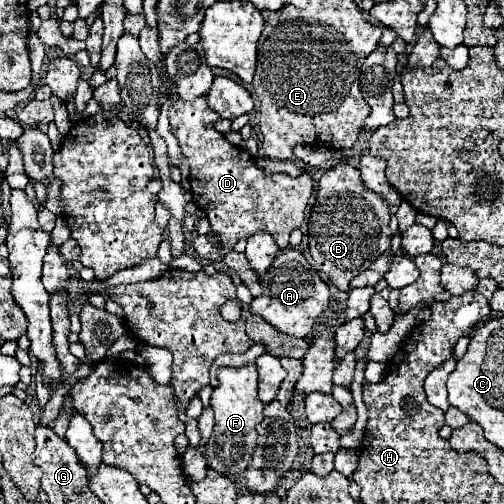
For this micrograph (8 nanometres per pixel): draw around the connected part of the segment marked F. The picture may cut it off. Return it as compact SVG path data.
M247 364L243 368L219 368L219 386L211 394L211 408L215 412L215 428L205 444L209 468L233 478L239 476L251 462L257 446L257 424L263 420L263 404L257 398L257 368Z

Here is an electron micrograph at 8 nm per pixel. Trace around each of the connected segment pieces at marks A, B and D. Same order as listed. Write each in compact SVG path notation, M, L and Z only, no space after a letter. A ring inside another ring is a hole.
M297 248L283 250L273 260L271 268L261 276L261 284L263 284L263 294L259 298L251 300L251 304L249 304L251 314L263 316L279 332L295 336L295 338L305 338L311 332L317 316L329 304L329 288L327 288L327 284L309 266L303 252L299 252Z
M337 164L321 176L307 228L313 268L339 290L347 290L349 280L367 270L391 244L387 202L363 184L359 170L349 164Z
M199 96L191 102L175 100L169 108L171 132L177 136L183 154L191 166L191 180L199 186L191 186L193 202L199 210L207 214L211 232L197 236L193 248L205 262L223 260L227 252L233 250L237 240L249 238L257 230L269 232L277 242L289 242L291 230L299 228L305 220L305 208L313 190L313 180L307 172L297 178L289 174L265 174L257 170L255 160L245 148L233 146L227 138L213 128L219 116L209 108L205 96ZM217 236L219 244L213 242Z

